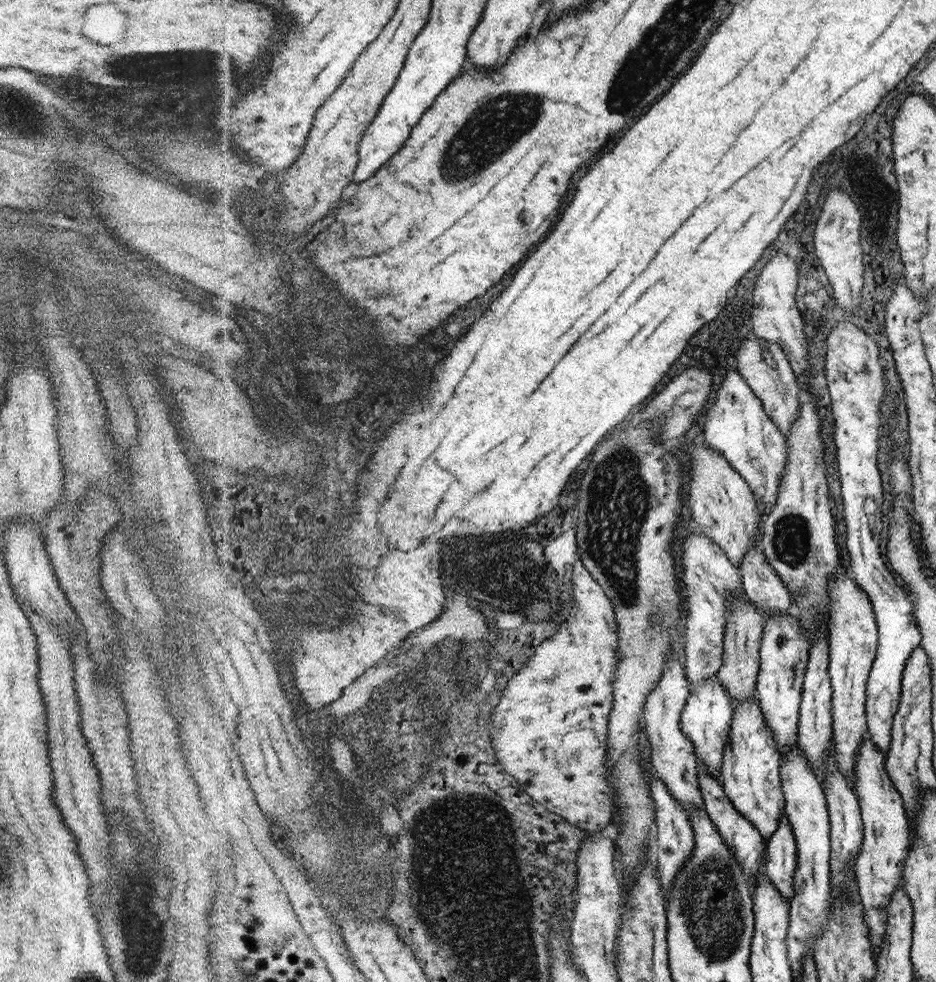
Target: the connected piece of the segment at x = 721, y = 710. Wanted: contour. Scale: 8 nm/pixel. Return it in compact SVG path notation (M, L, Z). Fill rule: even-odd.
M715 676L707 678L700 685L695 685L688 697L686 708L682 712L682 726L684 733L694 742L697 762L706 762L707 770L720 783L720 776L723 768L723 758L726 752L727 741L730 737L731 720L733 719L733 706L731 695L727 693L726 687Z

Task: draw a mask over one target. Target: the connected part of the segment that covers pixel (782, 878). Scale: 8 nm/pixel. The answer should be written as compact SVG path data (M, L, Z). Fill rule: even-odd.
M786 814L779 821L779 829L766 843L766 876L784 900L795 897L795 873L798 869L799 852L794 827Z

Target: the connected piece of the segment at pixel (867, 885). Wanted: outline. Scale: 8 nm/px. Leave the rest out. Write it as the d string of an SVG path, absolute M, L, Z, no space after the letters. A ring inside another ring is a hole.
M866 736L863 745L859 748L859 760L855 766L854 792L857 796L861 817L863 822L862 849L856 857L855 865L852 870L855 873L856 892L861 896L866 913L866 925L870 930L870 941L873 949L873 958L880 952L883 940L887 932L888 906L891 903L892 894L895 893L897 886L902 882L904 862L907 861L908 850L911 845L910 822L907 818L906 806L903 797L894 785L892 778L886 769L886 754L879 750L878 745L872 736Z

